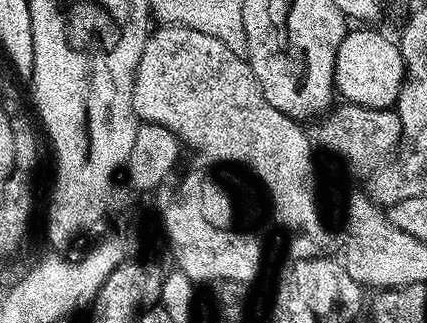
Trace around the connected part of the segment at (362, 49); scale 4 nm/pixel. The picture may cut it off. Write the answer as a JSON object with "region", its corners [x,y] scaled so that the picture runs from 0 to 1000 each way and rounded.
{"region":[[[883,84],[820,87],[803,133],[789,149],[780,257],[792,291],[799,288],[820,325],[848,325],[871,337],[920,337],[930,297],[948,257],[948,186],[939,142],[902,102],[874,90]]]}

